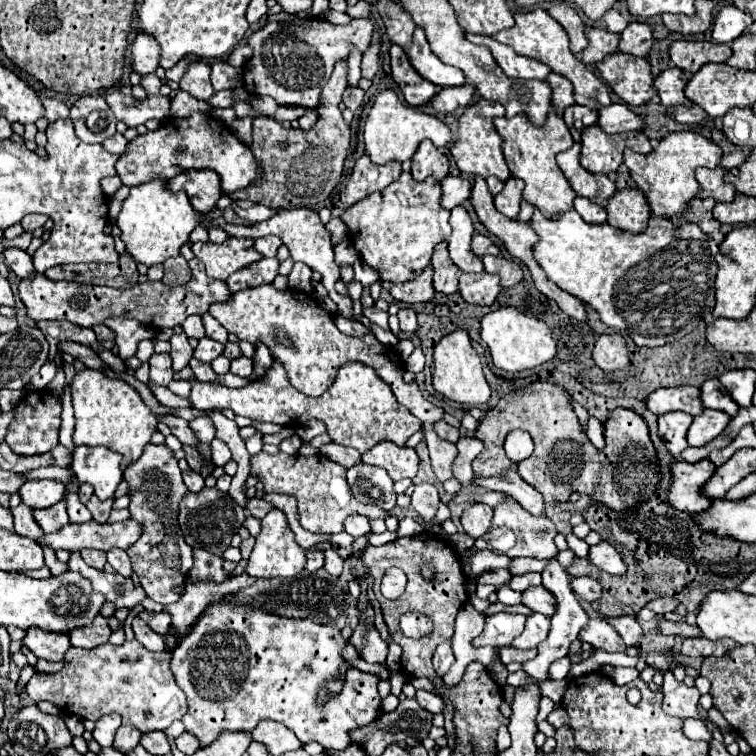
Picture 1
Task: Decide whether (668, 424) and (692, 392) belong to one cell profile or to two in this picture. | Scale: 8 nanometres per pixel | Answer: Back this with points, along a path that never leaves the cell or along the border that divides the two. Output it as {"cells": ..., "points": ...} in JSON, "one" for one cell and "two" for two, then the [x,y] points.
{"cells":"two","points":[[657,416],[664,415],[665,413],[670,412],[683,412],[694,416]]}

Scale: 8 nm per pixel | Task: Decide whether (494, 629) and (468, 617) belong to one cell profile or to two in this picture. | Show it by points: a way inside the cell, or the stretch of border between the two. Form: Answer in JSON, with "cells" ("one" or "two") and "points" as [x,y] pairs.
{"cells":"two","points":[[486,617],[483,632],[472,644],[478,648],[484,646],[494,648]]}

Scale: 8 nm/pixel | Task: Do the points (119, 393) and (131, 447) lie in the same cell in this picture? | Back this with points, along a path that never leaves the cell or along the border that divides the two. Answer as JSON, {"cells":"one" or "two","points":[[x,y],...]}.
{"cells":"one","points":[[131,420]]}

